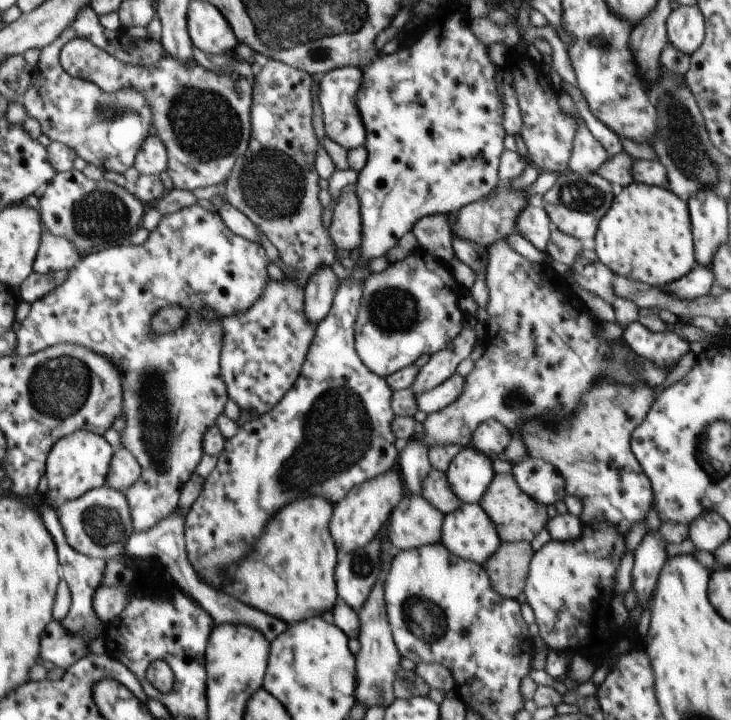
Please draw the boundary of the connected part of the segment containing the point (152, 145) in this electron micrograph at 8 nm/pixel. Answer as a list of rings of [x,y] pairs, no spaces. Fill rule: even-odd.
[[[150,135],[136,153],[133,167],[140,175],[159,175],[166,172],[168,153],[158,135]]]

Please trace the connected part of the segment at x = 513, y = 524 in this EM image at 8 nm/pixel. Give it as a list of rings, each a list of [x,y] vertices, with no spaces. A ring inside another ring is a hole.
[[[496,473],[488,490],[480,499],[479,505],[491,518],[499,537],[504,542],[526,541],[530,543],[550,520],[548,513],[546,513],[547,506],[536,502],[525,492],[522,492],[512,473]]]

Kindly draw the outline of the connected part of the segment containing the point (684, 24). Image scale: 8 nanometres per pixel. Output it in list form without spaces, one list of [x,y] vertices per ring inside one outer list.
[[[679,5],[668,15],[666,32],[669,44],[684,54],[694,54],[705,37],[705,22],[697,6]]]

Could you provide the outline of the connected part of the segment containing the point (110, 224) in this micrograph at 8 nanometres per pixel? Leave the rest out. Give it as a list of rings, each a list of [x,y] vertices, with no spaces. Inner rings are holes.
[[[74,168],[56,174],[40,198],[40,204],[41,221],[46,228],[52,234],[69,238],[83,257],[128,242],[129,236],[141,228],[145,214],[131,189],[106,179],[92,180]]]

